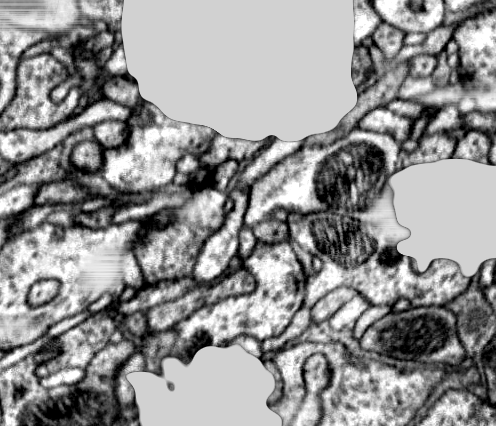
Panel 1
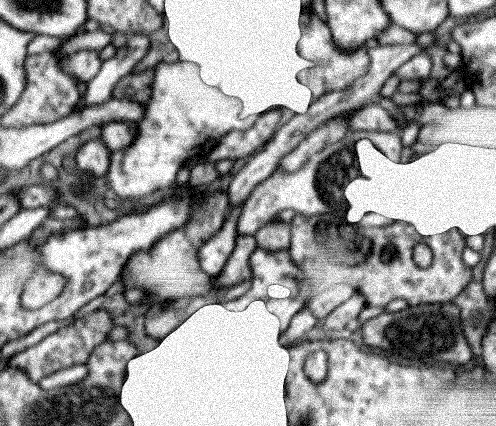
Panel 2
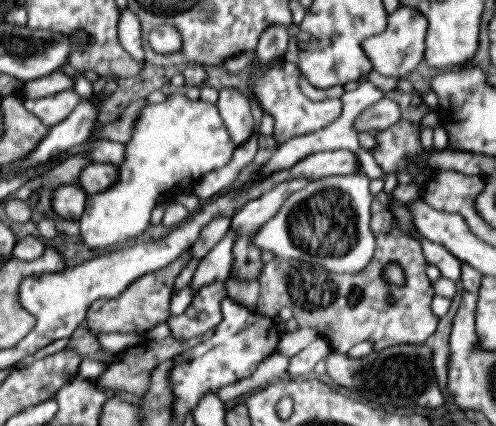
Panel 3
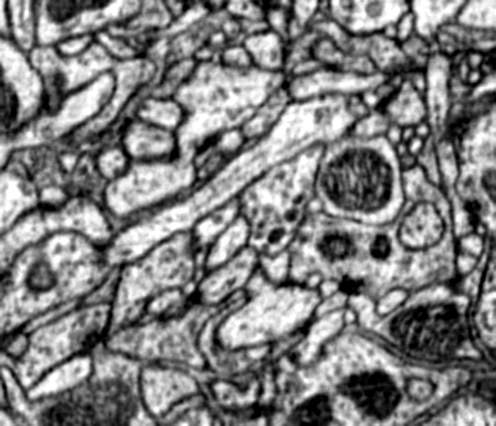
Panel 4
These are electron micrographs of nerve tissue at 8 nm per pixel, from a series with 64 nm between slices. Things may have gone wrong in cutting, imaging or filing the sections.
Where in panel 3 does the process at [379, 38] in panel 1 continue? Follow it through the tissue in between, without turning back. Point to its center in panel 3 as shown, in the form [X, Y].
[383, 83]

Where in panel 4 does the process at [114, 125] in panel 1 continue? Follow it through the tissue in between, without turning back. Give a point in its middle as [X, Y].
[141, 141]

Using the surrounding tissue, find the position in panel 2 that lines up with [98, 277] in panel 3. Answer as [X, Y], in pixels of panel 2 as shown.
[129, 235]

